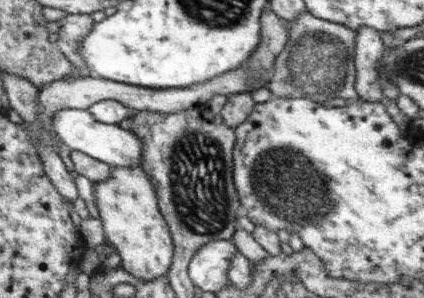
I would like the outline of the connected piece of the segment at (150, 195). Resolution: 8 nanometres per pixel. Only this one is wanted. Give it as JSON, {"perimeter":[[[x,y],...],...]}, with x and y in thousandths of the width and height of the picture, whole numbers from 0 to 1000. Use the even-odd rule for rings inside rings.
{"perimeter":[[[335,554],[264,557],[259,601],[222,611],[219,631],[248,802],[274,832],[288,896],[335,943],[363,943],[392,926],[406,896],[415,819],[389,725],[377,718],[368,634],[354,614],[354,587],[335,567]]]}

